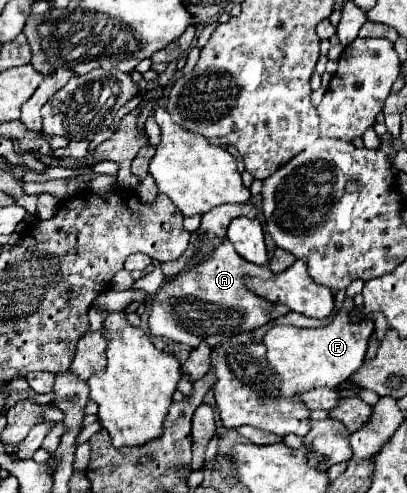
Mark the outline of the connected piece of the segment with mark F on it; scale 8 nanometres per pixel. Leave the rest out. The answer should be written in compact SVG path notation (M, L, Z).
M345 298L343 308L335 316L335 320L325 328L293 328L293 326L273 326L263 344L267 346L267 360L281 376L281 394L295 396L313 388L337 388L345 382L353 372L357 372L365 362L365 352L369 338L375 330L373 320L365 320L363 324L353 324L349 320L349 312L355 308L351 298Z

